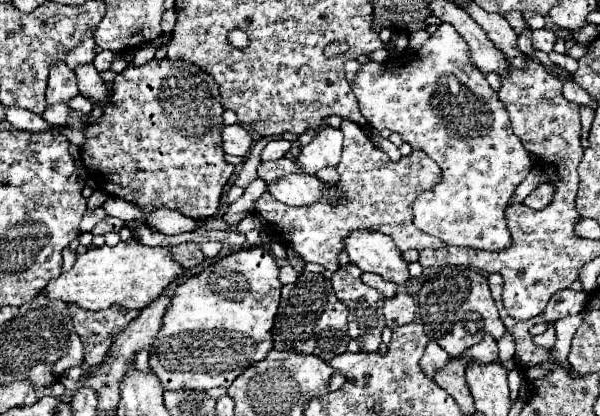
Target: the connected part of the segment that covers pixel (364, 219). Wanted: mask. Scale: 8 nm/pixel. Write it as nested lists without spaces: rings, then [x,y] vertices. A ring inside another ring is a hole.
[[[343,120],[339,130],[343,130],[343,156],[337,166],[339,172],[339,204],[327,204],[321,200],[319,204],[311,204],[309,208],[289,208],[279,204],[269,192],[265,192],[257,204],[255,212],[269,224],[275,238],[287,242],[291,240],[295,252],[305,262],[321,264],[323,268],[337,272],[339,270],[339,254],[345,250],[343,240],[353,230],[367,232],[383,232],[393,238],[395,246],[405,252],[409,248],[425,250],[425,248],[443,248],[445,244],[415,228],[411,218],[413,200],[425,190],[441,180],[441,168],[427,158],[423,152],[411,152],[411,156],[401,158],[399,162],[391,162],[383,150],[373,146],[363,128],[351,120]]]

